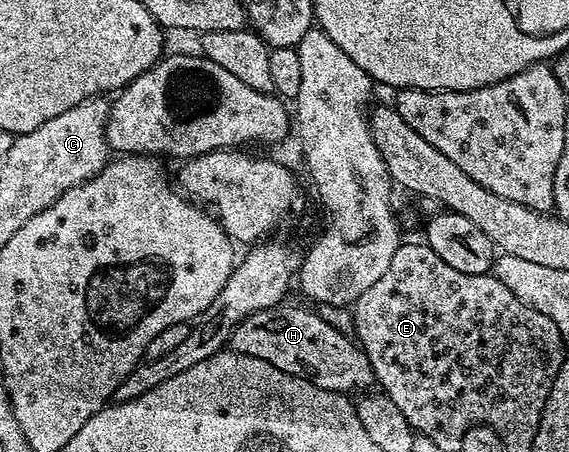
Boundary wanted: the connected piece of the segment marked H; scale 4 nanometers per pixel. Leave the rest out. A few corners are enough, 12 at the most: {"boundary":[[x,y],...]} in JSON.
{"boundary":[[290,301],[244,317],[229,350],[322,391],[376,383],[362,348]]}

